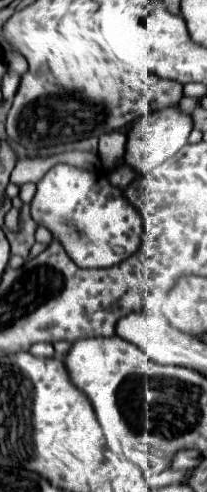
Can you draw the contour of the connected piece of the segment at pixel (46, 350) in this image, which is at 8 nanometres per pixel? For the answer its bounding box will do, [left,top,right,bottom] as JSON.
[29,343,55,357]

